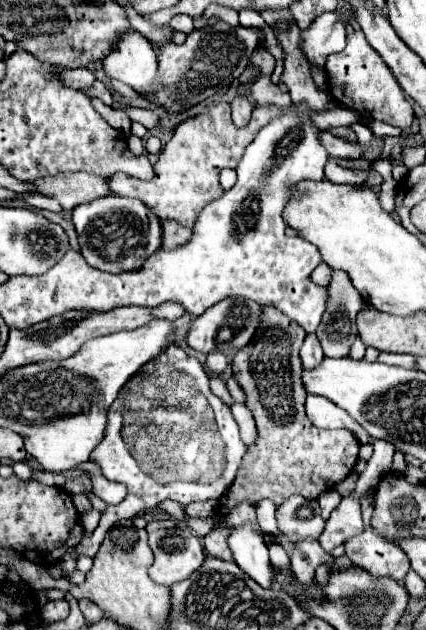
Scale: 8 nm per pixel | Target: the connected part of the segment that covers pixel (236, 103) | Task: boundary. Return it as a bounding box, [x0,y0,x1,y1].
[231,96,251,128]

